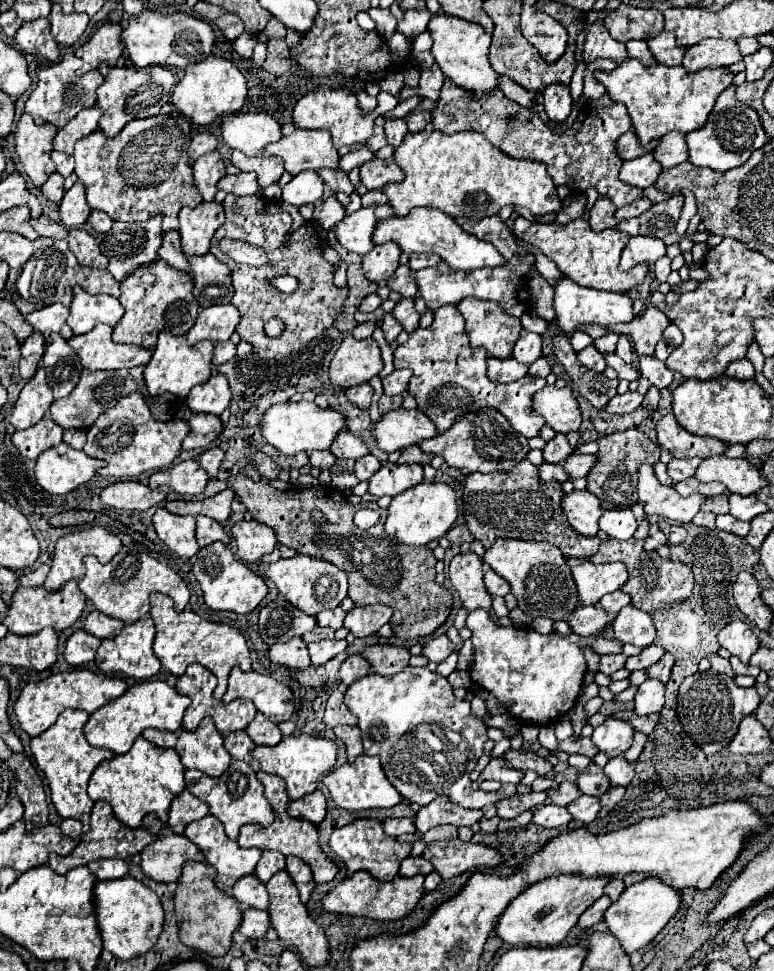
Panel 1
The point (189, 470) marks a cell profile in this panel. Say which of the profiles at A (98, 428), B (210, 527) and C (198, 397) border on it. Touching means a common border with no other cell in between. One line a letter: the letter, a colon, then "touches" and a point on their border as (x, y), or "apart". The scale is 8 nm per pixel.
A: touches (164, 468)
B: apart
C: apart

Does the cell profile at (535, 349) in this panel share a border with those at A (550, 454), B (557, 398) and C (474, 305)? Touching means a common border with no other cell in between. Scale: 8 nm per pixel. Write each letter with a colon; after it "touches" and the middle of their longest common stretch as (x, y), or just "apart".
A: apart
B: apart
C: touches (516, 342)

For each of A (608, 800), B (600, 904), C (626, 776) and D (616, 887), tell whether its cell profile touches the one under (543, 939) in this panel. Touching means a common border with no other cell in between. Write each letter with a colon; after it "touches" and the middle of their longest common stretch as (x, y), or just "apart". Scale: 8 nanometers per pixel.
A: apart
B: touches (587, 908)
C: apart
D: touches (605, 885)

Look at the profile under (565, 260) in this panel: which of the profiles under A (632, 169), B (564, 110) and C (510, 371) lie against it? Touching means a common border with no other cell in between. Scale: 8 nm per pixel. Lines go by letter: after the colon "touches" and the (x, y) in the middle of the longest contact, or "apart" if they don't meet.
A: apart
B: apart
C: apart

